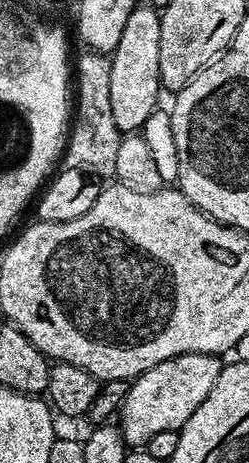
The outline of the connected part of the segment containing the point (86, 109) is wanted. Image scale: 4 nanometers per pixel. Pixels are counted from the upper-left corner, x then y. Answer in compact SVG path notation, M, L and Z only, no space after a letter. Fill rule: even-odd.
M84 51L77 61L75 58L74 116L62 153L63 164L69 169L87 169L100 175L115 174L114 159L118 159L122 134L118 123L114 123L114 111L110 111L111 66L111 60L105 54L95 51Z

